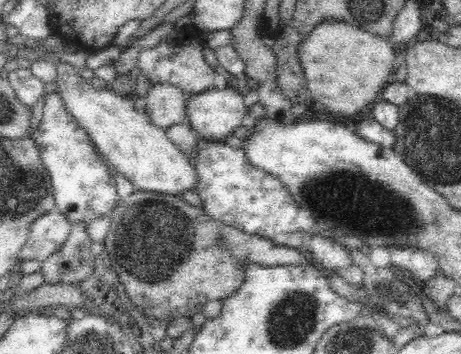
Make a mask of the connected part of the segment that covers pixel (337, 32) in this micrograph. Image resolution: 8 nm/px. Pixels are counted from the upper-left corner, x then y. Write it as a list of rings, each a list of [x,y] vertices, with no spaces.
[[[334,17],[332,20],[324,20],[316,24],[312,32],[301,40],[296,54],[304,71],[312,100],[322,104],[332,114],[342,112],[346,116],[352,116],[352,114],[358,114],[360,110],[369,109],[373,100],[376,100],[376,94],[390,83],[394,75],[392,68],[395,60],[394,48],[386,39],[373,32],[368,32],[360,25],[348,24]]]

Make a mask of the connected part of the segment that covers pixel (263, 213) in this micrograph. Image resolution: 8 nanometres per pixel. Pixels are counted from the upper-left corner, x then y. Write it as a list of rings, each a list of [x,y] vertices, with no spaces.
[[[199,137],[196,140],[196,156],[184,152],[197,174],[197,186],[193,191],[203,203],[203,212],[213,220],[237,228],[248,235],[270,239],[277,246],[287,247],[291,233],[296,232],[299,207],[289,196],[280,180],[255,168],[248,162],[244,150],[234,148],[224,141],[212,141]]]

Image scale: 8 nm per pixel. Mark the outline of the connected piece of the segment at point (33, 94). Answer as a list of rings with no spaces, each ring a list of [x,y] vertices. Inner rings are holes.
[[[18,67],[13,72],[10,72],[9,83],[18,101],[28,107],[31,112],[31,108],[34,104],[44,96],[49,87],[43,83],[40,79],[36,78],[30,69],[24,69]]]

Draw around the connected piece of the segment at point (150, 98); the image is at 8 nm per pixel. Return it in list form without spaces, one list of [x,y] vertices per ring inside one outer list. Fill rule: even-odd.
[[[156,82],[152,84],[147,90],[145,96],[145,114],[150,117],[152,124],[166,129],[169,126],[180,124],[187,120],[187,100],[188,96],[183,90],[180,90],[177,86],[170,83]]]

